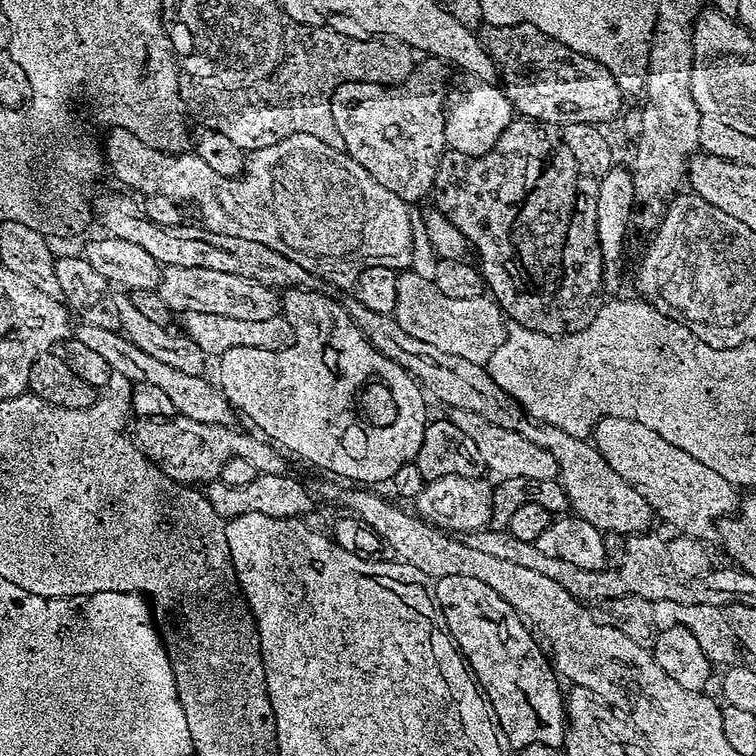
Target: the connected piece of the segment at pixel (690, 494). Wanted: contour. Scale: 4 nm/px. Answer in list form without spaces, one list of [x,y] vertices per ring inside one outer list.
[[[605,418],[594,429],[595,440],[597,448],[595,451],[600,459],[606,462],[606,466],[610,466],[610,470],[614,470],[614,474],[618,474],[618,478],[622,478],[622,482],[626,482],[655,515],[657,512],[670,527],[677,528],[680,531],[677,533],[688,538],[700,538],[698,536],[702,535],[719,516],[724,516],[731,510],[734,492],[724,480],[689,459],[683,452],[677,452],[676,449],[669,447],[652,432],[635,424]]]

